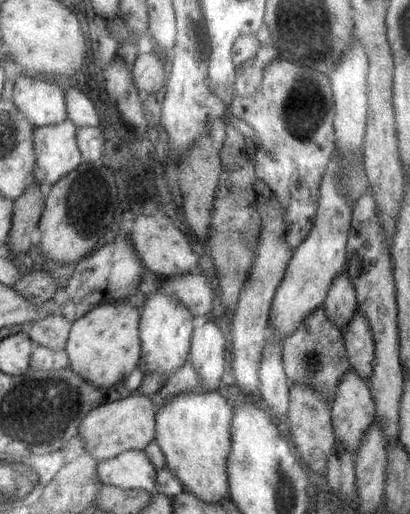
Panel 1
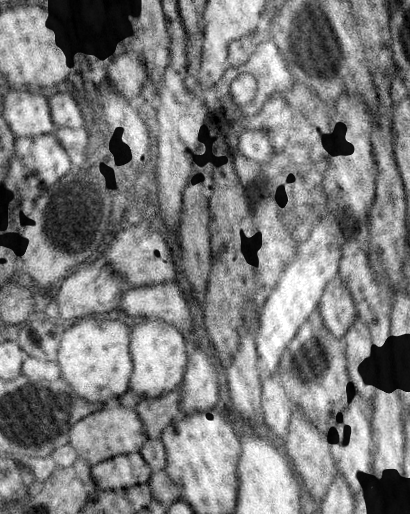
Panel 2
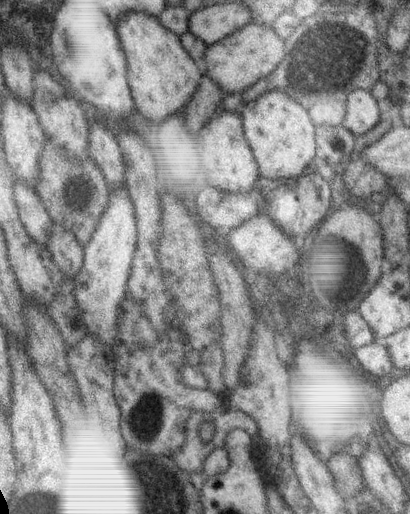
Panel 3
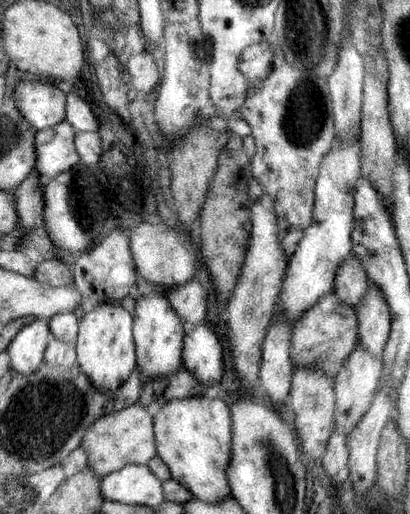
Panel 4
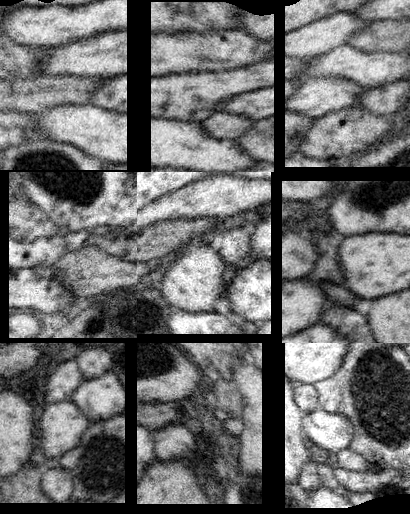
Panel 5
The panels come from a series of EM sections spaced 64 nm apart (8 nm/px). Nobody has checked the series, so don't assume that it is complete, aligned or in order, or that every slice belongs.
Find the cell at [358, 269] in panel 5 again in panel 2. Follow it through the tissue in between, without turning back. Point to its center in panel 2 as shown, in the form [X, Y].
[200, 446]

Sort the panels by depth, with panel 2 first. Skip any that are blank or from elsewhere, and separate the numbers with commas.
2, 3, 1, 4, 5

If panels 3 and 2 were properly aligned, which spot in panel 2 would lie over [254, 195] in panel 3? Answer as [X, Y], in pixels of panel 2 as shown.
[143, 308]

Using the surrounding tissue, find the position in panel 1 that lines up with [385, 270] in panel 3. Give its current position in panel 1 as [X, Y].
[43, 195]

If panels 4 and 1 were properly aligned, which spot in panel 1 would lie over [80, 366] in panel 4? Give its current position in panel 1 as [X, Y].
[74, 364]

